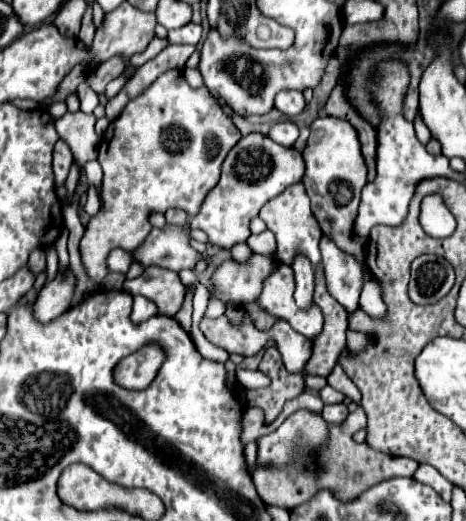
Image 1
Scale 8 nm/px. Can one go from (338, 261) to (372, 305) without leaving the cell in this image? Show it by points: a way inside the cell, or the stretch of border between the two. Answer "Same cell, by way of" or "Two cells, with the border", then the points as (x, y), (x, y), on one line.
Two cells, with the border (359, 308), (359, 298), (361, 288), (363, 285), (364, 267)

